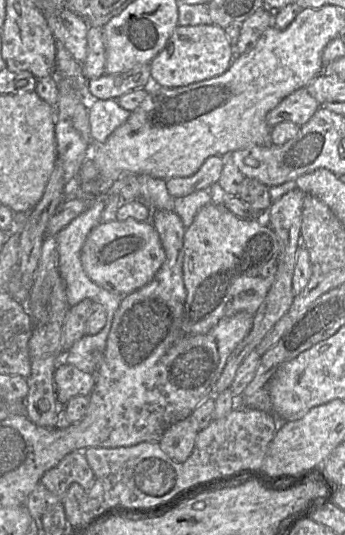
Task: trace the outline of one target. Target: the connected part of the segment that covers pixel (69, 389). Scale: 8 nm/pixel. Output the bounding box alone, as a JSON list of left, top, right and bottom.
[53,361,95,406]

